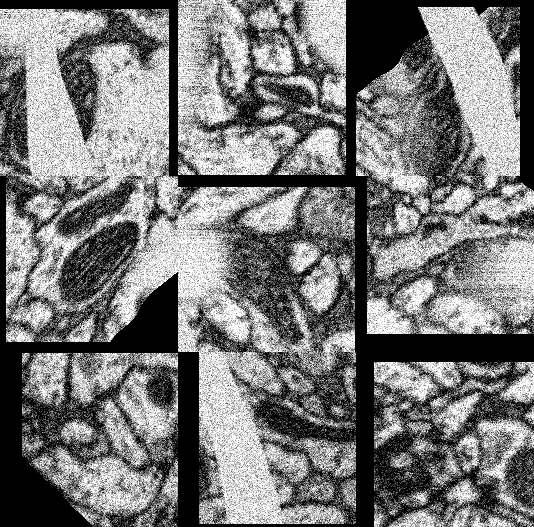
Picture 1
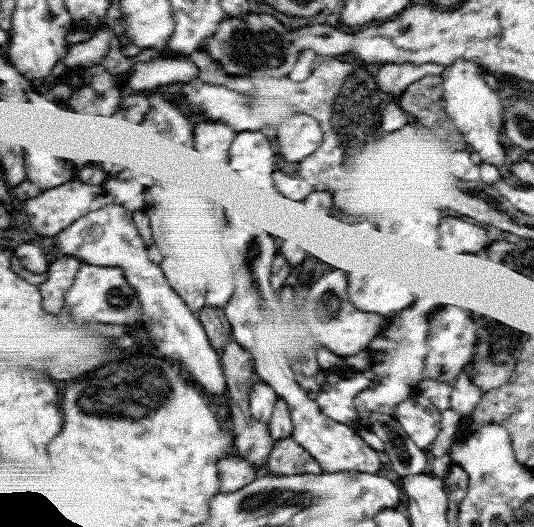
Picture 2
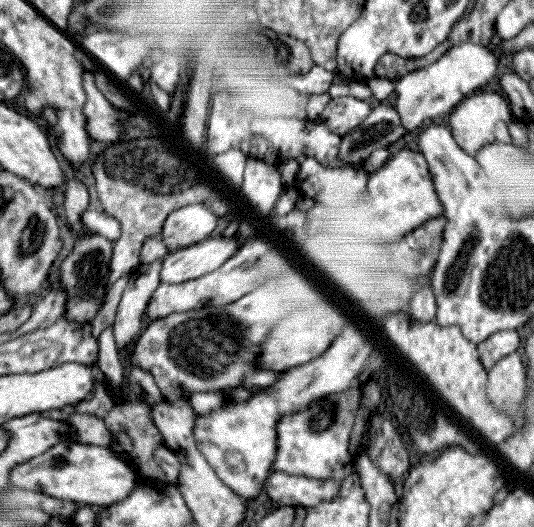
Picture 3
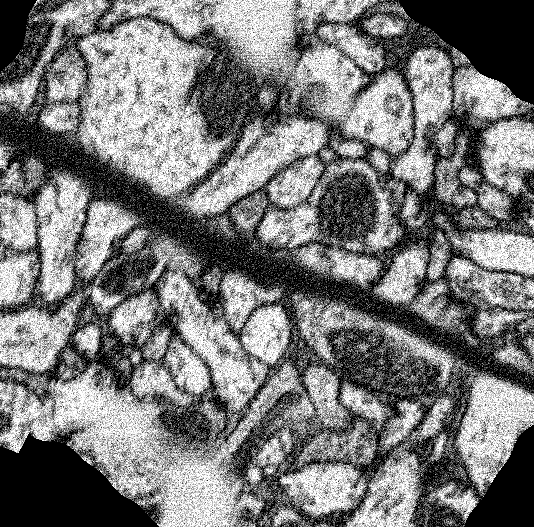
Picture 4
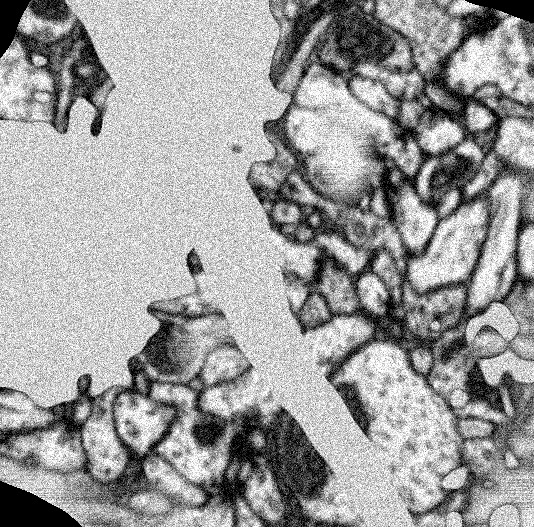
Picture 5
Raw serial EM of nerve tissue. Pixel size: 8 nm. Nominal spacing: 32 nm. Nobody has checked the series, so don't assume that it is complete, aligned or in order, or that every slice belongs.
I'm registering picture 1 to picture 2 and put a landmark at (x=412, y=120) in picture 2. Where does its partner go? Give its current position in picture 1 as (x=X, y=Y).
(x=327, y=240)

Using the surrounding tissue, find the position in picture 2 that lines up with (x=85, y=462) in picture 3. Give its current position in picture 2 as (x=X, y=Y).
(x=49, y=42)

